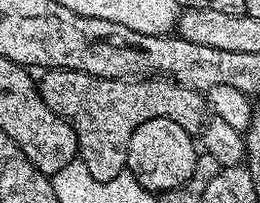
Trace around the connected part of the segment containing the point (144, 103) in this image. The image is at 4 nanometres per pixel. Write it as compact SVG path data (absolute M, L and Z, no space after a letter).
M44 70L42 76L44 79L41 77L38 82L42 100L74 128L80 149L79 161L86 164L94 180L109 182L114 176L125 173L130 136L134 136L134 128L146 124L146 120L174 120L174 124L182 124L193 136L204 129L205 95L178 84L174 78L99 78L77 70Z

